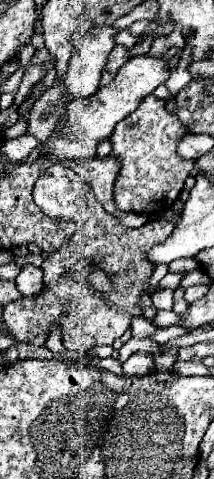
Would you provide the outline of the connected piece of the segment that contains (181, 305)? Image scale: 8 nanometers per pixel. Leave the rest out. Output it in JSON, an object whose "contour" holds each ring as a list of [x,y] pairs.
{"contour":[[[181,287],[177,288],[177,290],[174,291],[173,311],[180,315],[184,313],[189,306],[190,303],[184,298],[184,289]]]}

